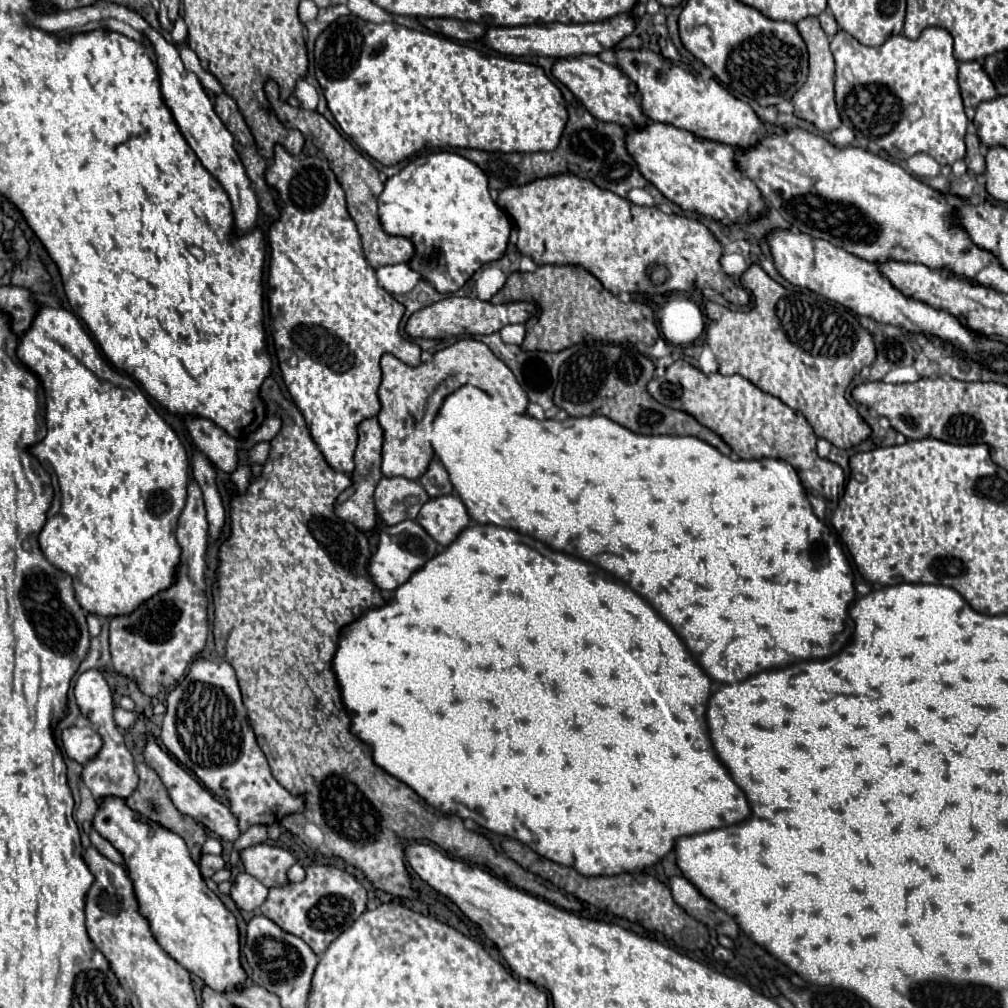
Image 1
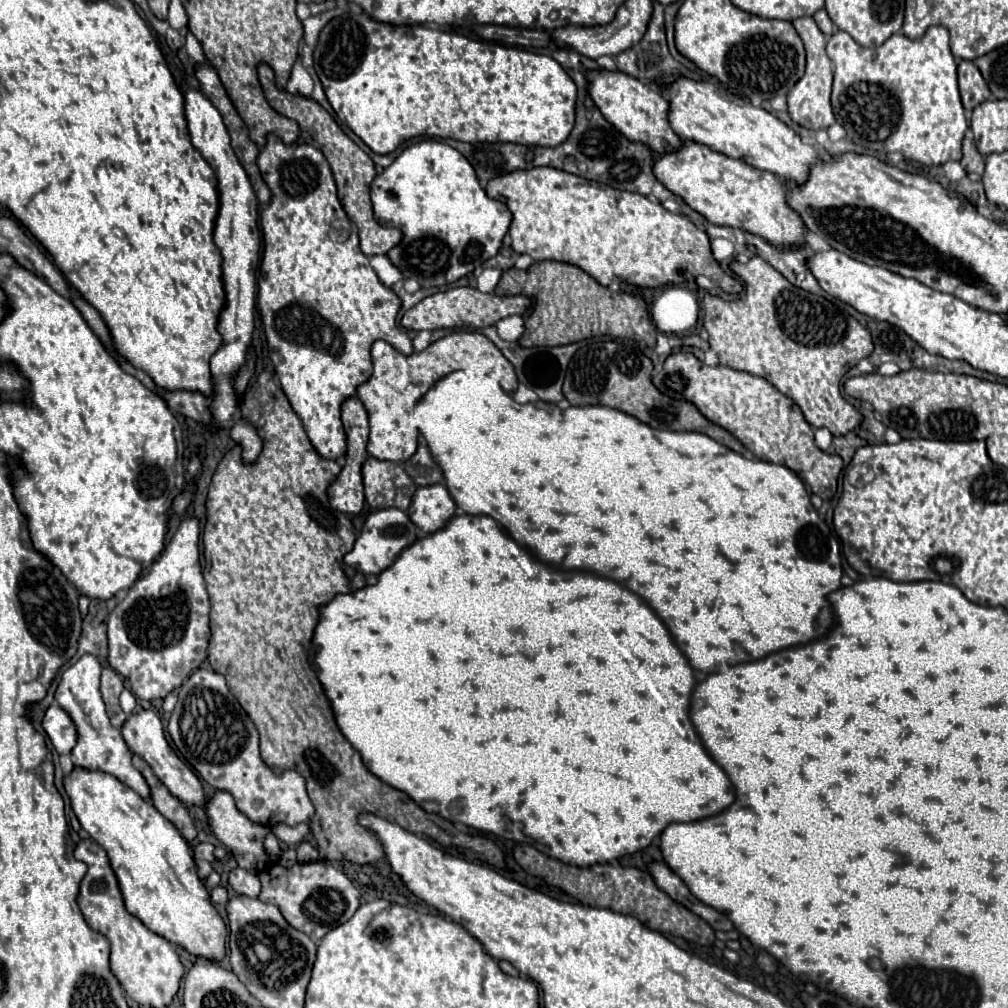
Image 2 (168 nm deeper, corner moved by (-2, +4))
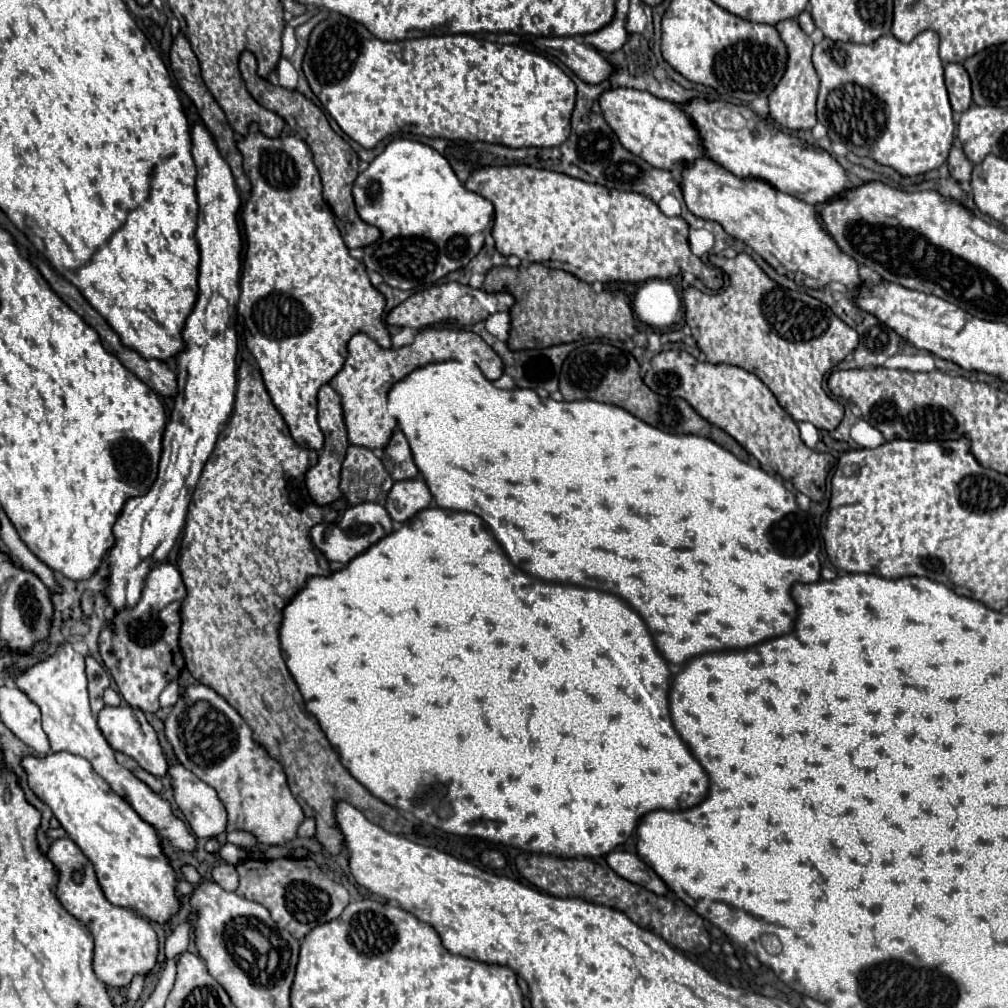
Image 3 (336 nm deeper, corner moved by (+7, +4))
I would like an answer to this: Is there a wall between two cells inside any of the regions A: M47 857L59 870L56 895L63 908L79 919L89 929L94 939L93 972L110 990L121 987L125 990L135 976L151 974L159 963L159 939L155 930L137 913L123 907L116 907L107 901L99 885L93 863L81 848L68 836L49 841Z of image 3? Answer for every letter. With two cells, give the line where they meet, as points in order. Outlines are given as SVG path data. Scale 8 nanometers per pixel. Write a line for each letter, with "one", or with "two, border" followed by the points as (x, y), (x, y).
A: one

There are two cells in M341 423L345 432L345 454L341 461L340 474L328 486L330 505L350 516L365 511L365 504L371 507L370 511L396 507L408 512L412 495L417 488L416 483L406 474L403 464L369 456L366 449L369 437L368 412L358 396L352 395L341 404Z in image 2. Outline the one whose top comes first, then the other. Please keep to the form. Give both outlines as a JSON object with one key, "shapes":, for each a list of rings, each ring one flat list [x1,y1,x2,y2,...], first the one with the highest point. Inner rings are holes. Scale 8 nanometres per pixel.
{"shapes":[[[352,395,341,404,341,423,345,432,345,454,340,465,340,474,329,484,327,494,330,505,347,515,359,514,364,510,364,485,361,483,361,464,368,458,366,445,369,437,368,412,358,396]],[[368,456,361,464,361,483,364,485,365,504,371,507,370,511,396,507,408,512,412,495,417,488,416,483,413,483,413,480,406,474,406,470,403,469,403,464,375,459,371,456]]]}

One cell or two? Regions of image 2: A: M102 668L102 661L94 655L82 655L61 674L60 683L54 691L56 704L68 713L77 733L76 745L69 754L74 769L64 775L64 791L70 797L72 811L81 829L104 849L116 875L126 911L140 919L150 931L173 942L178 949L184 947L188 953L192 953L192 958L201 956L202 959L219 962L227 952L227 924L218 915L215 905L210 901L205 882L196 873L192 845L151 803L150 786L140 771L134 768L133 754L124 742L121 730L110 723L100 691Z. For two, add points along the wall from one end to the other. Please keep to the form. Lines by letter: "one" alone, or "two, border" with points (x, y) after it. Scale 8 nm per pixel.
A: two, border (74, 766), (84, 766), (94, 770), (99, 769), (109, 772), (150, 802)

